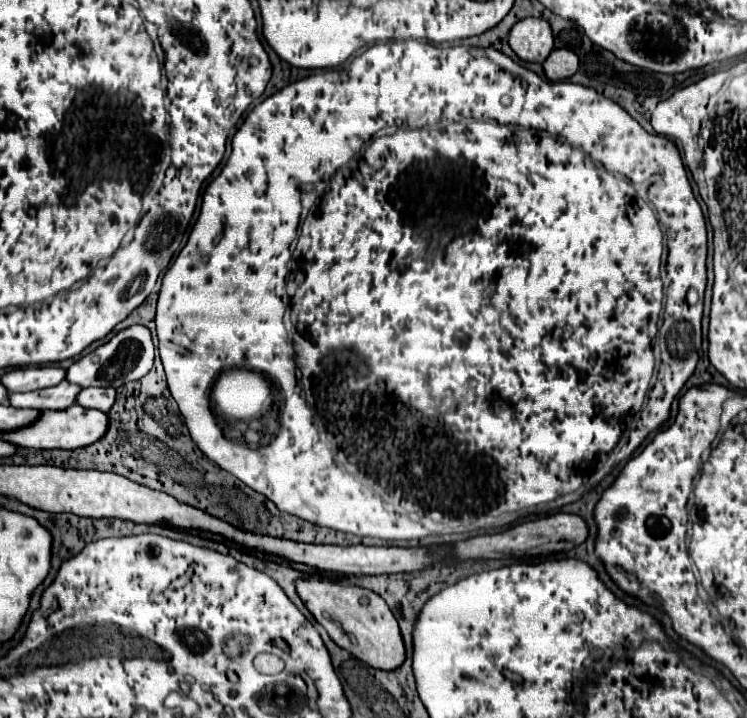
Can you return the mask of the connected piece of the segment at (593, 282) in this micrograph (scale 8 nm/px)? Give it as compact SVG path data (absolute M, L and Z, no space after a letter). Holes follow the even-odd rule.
M395 41L395 43L387 43L387 45L385 45L385 43L379 43L379 45L373 45L373 47L369 47L369 49L367 49L367 51L365 51L365 53L363 53L363 55L359 55L359 57L355 57L355 59L353 59L353 61L351 61L351 65L349 65L349 67L347 67L347 69L321 69L321 70L319 70L319 69L318 69L318 70L314 70L314 71L313 71L313 74L310 74L310 75L309 75L309 77L305 77L305 79L301 79L301 81L297 81L297 83L291 83L291 85L287 85L287 87L283 87L283 89L281 89L281 91L277 91L277 93L275 93L275 95L271 95L271 97L269 97L269 99L265 99L265 101L263 101L263 103L259 103L259 105L257 105L257 107L253 107L253 111L251 111L251 113L249 113L249 115L247 115L247 117L245 117L245 121L243 121L243 125L241 125L241 127L239 127L239 129L237 129L237 133L235 133L235 137L233 137L233 141L231 141L231 145L233 145L233 149L231 149L231 155L229 155L229 159L227 159L227 163L225 163L225 167L223 167L223 171L221 171L221 173L219 173L219 177L217 177L217 179L213 179L213 181L211 181L211 183L209 183L209 185L207 185L207 189L205 189L205 193L203 193L203 203L201 203L201 209L199 209L199 217L197 217L197 221L195 221L195 225L193 225L193 229L191 229L191 235L189 235L189 241L187 241L187 245L185 245L185 247L183 247L183 249L181 249L181 253L179 253L179 255L177 255L177 259L175 259L175 263L173 263L173 265L171 265L171 269L169 269L169 271L167 271L167 273L165 273L165 277L163 277L163 285L161 285L161 293L159 293L159 303L157 303L157 317L155 317L155 323L157 323L157 337L159 337L159 353L161 353L161 359L163 359L163 367L165 367L165 373L167 373L167 383L169 383L169 391L171 391L171 395L173 395L173 399L175 399L175 401L177 401L177 405L179 405L179 411L181 411L181 415L183 415L183 417L185 417L185 425L187 425L187 429L189 429L189 433L191 433L191 437L193 437L193 441L195 441L195 443L197 443L197 447L199 447L199 449L201 449L201 451L203 451L203 453L205 453L205 455L207 455L207 457L209 457L209 459L211 459L211 461L215 461L215 463L217 463L217 465L219 465L219 467L221 467L221 469L225 469L225 471L229 471L229 473L231 473L231 475L235 475L235 477L237 477L237 479L241 479L241 481L243 481L243 483L245 483L245 485L247 485L247 487L251 487L251 489L253 489L253 491L257 491L257 493L261 493L261 495L265 495L265 497L267 497L267 499L271 499L271 501L273 501L273 503L275 503L275 505L277 505L277 507L279 507L279 509L281 509L281 511L287 511L287 513L291 513L291 515L297 515L297 517L301 517L301 519L307 519L307 521L309 521L309 523L313 523L313 525L321 525L321 527L331 527L331 529L335 529L335 531L343 531L343 533L353 533L353 535L359 535L359 537L379 537L379 539L385 539L385 541L397 541L397 540L411 540L411 539L422 539L422 538L424 538L424 537L427 537L427 536L432 536L432 535L440 535L440 534L444 534L444 533L447 533L447 523L449 523L449 521L455 521L455 519L457 519L457 520L456 520L456 521L455 521L455 522L454 522L454 523L457 523L457 524L458 524L458 523L467 523L467 521L469 521L469 519L483 519L483 517L485 517L485 515L491 515L491 517L498 517L498 526L499 526L499 527L500 527L500 528L501 528L501 527L505 527L505 526L508 526L508 525L510 525L510 524L513 524L513 523L515 523L515 522L517 522L517 521L518 521L518 520L519 520L519 519L520 519L520 520L521 520L521 519L523 519L523 518L525 518L525 517L527 517L527 515L531 515L531 514L535 514L535 513L536 513L536 514L543 514L543 513L544 513L544 514L546 514L546 513L547 513L547 512L550 512L550 511L556 511L556 510L558 510L558 509L560 509L560 508L561 508L561 507L563 507L563 506L565 506L565 505L567 505L567 504L570 504L570 503L573 503L573 502L575 502L575 501L577 501L577 500L578 500L578 499L580 499L580 498L581 498L581 497L582 497L582 495L583 495L583 494L584 494L584 493L585 493L585 492L586 492L586 491L587 491L587 490L589 490L589 489L588 489L588 488L579 488L579 487L581 487L581 485L583 485L583 481L585 481L585 475L587 475L587 473L597 473L597 471L601 471L601 469L603 469L603 467L605 467L605 463L607 463L607 459L609 459L609 455L611 455L611 453L613 453L613 449L615 449L615 447L617 447L617 445L619 445L619 441L621 441L621 439L623 439L623 443L627 443L627 447L629 447L629 455L631 455L631 453L633 453L633 451L635 451L635 449L637 449L637 447L639 447L639 445L641 445L641 443L643 443L643 439L645 439L645 437L647 437L647 435L649 435L649 433L651 433L651 431L655 431L655 429L659 429L659 425L661 425L661 423L663 423L663 421L667 421L667 417L669 417L669 409L671 409L671 403L673 403L673 399L675 399L675 398L676 398L676 397L677 397L677 395L678 395L678 394L679 394L679 392L680 392L680 390L681 390L681 389L682 389L682 387L683 387L683 386L684 386L684 385L685 385L685 381L687 381L687 379L689 379L689 377L691 377L691 375L693 375L693 371L695 371L695 365L697 365L697 361L699 361L699 351L701 351L701 349L702 349L702 317L703 317L703 303L704 303L704 292L705 292L705 289L706 289L706 284L707 284L707 267L706 267L706 259L707 259L707 229L706 229L706 221L705 221L705 219L703 219L703 211L701 211L701 207L699 207L699 203L697 203L697 201L695 201L695 195L693 195L693 191L691 191L691 185L689 185L689 179L687 179L687 171L685 171L685 167L683 167L683 161L681 161L681 157L679 157L679 151L677 151L677 147L675 147L675 145L673 145L673 143L671 143L671 141L669 141L669 139L667 139L667 137L661 137L661 135L649 135L649 133L647 133L647 131L645 131L645 129L643 129L643 127L641 127L641 125L639 125L639 123L637 123L637 121L635 121L635 119L633 119L633 117L631 117L631 115L629 115L629 113L627 113L627 111L625 111L625 109L621 109L621 107L619 107L619 105L617 105L617 103L615 103L615 101L611 101L611 99L607 99L607 97L605 97L605 95L601 95L601 93L597 93L597 91L595 91L595 89L589 89L589 87L583 87L583 85L575 85L575 83L569 83L569 81L557 81L557 83L555 83L555 81L543 81L543 79L541 79L541 77L539 77L539 75L535 75L535 73L533 73L533 71L529 71L529 69L525 69L525 67L523 67L523 65L519 65L519 63L515 63L515 61L511 61L511 59L509 59L509 57L507 57L507 55L503 55L503 53L502 53L502 52L501 52L501 51L495 51L495 49L493 49L493 48L480 48L480 47L467 47L467 46L463 46L463 45L453 45L453 47L435 47L435 45L431 45L431 43L421 43L421 41ZM443 117L445 117L445 129L427 129L427 127L431 127L431 125L441 125L441 123L443 123ZM453 123L461 123L461 129L451 129L451 127L449 127L449 125L453 125ZM385 125L397 125L397 127L399 127L399 131L397 131L397 133L395 133L395 135L387 135L387 137L379 137L379 139L375 139L375 141L373 141L373 143L371 143L371 145L369 145L369 147L367 147L367 149L365 149L365 151L363 151L363 147L365 147L365 143L367 143L367 141L369 141L369 139L371 139L371 135L375 135L375 131L379 131L379 127L385 127ZM321 181L323 181L323 183L325 183L325 185L327 185L327 187L325 187L325 193L323 193L323 195L321 195L321 197L319 197L319 196L318 196L318 194L317 194L317 193L316 193L316 192L315 192L315 191L311 191L311 192L303 192L303 193L302 193L302 198L301 198L301 203L299 203L299 197L301 197L301 189L299 189L299 187L301 187L301 185L305 185L305 183L321 183ZM643 181L651 181L651 185L649 185L649 193L647 193L647 195L649 195L649 199L651 199L651 201L653 201L653 205L654 205L654 206L655 206L655 208L656 208L656 212L658 212L658 218L659 218L659 221L663 221L663 223L665 223L665 231L667 231L667 247L668 247L668 255L667 255L667 260L666 260L666 265L665 265L665 269L666 269L666 278L667 278L667 281L671 281L671 283L669 283L669 287L667 287L667 293L665 293L665 295L667 295L667 301L665 301L665 309L663 309L663 311L665 311L665 313L663 313L663 325L661 325L661 327L659 327L659 335L657 335L657 321L659 321L659 313L661 313L661 301L663 301L663 283L661 283L661 277L659 277L659 267L661 267L661 253L663 253L663 231L661 231L661 229L659 229L659 221L657 221L657 215L655 215L655 213L653 213L653 211L651 211L651 209L649 209L649 205L647 205L647 201L643 201L643 199L641 199L641 197L639 197L639 195L637 195L637 191L635 191L635 189L633 189L633 185L631 185L631 183L643 183ZM295 249L297 249L297 261L301 261L301 281L303 281L303 285L301 285L301 295L297 295L297 297L291 297L291 321L293 321L293 327L295 327L295 331L293 331L293 343L292 343L292 342L289 342L289 337L287 337L287 331L285 331L285 327L284 327L284 324L283 324L283 318L284 318L284 314L285 314L285 310L286 310L286 305L285 305L285 303L284 303L284 301L283 301L283 300L282 300L282 296L284 296L284 294L286 294L286 285L287 285L287 282L285 282L285 281L286 281L286 277L287 277L287 275L288 275L288 273L289 273L289 271L291 271L291 266L292 266L292 260L290 260L290 259L291 259L291 258L292 258L292 253L291 253L291 252L293 252L293 250L295 250ZM691 285L693 285L693 287L695 287L695 289L697 289L697 291L699 291L699 303L697 303L697 305L687 305L687 301L685 301L685 295L687 295L687 289L689 289L689 287L691 287ZM655 335L657 335L657 339L659 339L659 349L661 349L661 367L659 367L659 370L658 370L658 373L657 373L657 383L655 383L655 385L654 385L654 386L653 386L653 388L652 388L652 389L651 389L651 391L650 391L650 392L649 392L649 399L647 399L647 405L645 405L645 408L644 408L644 409L643 409L643 410L642 410L642 411L641 411L641 407L643 407L643 397L647 397L647 391L649 391L649 381L651 381L651 375L653 375L653 365L655 365L655 357L653 357L653 339L655 339ZM295 353L297 353L297 367L299 367L299 369L301 369L301 375L303 375L303 379L301 379L301 383L303 383L303 391L305 391L305 397L301 397L301 391L297 391L297 377L295 377L295 357L293 357L293 355L295 355ZM235 367L245 367L245 369L253 369L253 371L257 371L257 373L263 373L263 375L267 375L267 377L271 377L271 379L273 379L273 381L271 381L271 383L279 383L279 397L277 397L277 401L281 401L281 403L279 403L279 407L277 407L277 409L279 409L279 431L273 431L273 433L271 433L271 435L269 435L269 437L263 437L263 439L261 439L261 443L263 443L263 445L259 445L259 447L255 447L255 449L251 449L251 447L249 447L249 445L247 445L247 443L235 443L235 441L231 441L231 439L227 439L227 437L225 437L225 435L223 435L223 431L221 431L221 429L219 429L219 425L217 425L217 421L215 421L215 413L213 413L213 409L211 409L211 397L209 397L209 393L211 393L211 387L213 387L213 381L215 381L215 379L217 379L217 377L219 377L219 373L223 373L223 371L225 371L225 369L235 369ZM333 381L345 381L345 383L353 383L353 385L355 385L355 387L359 387L359 389L361 389L361 385L365 385L365 389L363 389L363 391L365 391L365 393L361 393L361 415L357 415L357 393L327 393L327 395L325 395L325 399L323 399L323 391L327 391L327 389L329 389L329 387L331 387L331 385L333 385ZM305 399L321 399L321 401L317 401L317 405L313 405L313 409L315 409L315 411L317 411L317 423L319 423L319 427L317 427L317 425L315 425L315 415L313 415L313 411L311 411L311 407L309 407L309 405L307 405L307 401L305 401ZM637 413L640 413L640 416L639 416L639 417L640 417L640 418L639 418L639 420L638 420L638 423L637 423L637 427L635 427L635 425L633 425L633 419L635 419L635 415L637 415ZM349 425L353 425L353 427L351 427L351 431L365 431L365 427L367 427L367 433L369 433L369 439L347 439L347 437L349 437L349 435L347 435L347 431L349 431ZM325 431L327 431L327 433L333 433L333 439L327 439L327 443L325 443L325 441L323 441L323 439L321 439L321 437L325 437ZM395 473L411 473L411 481L409 481L409 479L403 479L403 489L405 489L405 487L407 487L407 497L405 497L405 495L403 495L403 492L402 492L402 491L400 491L400 490L399 490L399 491L397 491L397 492L398 492L398 495L399 495L399 496L398 496L398 498L393 498L393 491L392 491L392 492L391 492L391 485L395 485L395 483L397 483L397 481L399 481L399 479L401 479L401 477L387 477L387 475L395 475ZM381 477L385 477L385 479L389 479L389 485L387 485L387 489L383 489L383 487L385 487L385 485L381 485Z

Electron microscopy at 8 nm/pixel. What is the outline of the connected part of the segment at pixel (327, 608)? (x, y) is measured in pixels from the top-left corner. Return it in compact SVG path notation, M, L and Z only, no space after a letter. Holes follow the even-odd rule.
M301 579L297 581L297 595L313 613L317 623L323 625L329 637L359 661L383 671L399 669L405 661L405 643L399 625L387 603L377 593L357 585L331 583L323 579ZM351 637L355 637L355 643Z

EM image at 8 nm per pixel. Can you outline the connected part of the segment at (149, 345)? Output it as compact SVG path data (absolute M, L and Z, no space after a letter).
M131 325L119 331L111 341L99 345L95 351L75 361L67 371L67 379L81 387L115 387L117 389L129 381L139 381L141 377L145 377L153 367L153 359L155 359L155 347L153 347L151 331L145 325Z

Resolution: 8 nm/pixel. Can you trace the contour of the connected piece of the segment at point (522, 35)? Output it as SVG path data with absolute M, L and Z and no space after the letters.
M521 19L509 31L509 45L521 61L543 63L553 51L553 33L543 19Z

